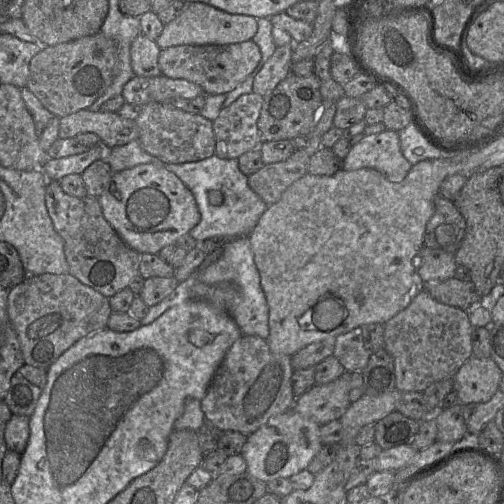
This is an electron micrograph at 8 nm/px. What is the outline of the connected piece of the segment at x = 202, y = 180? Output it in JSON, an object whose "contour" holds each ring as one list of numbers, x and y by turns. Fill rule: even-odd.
{"contour":[[214,154,198,161,164,164,180,178,196,200,201,219,188,234,197,241,217,236,229,239,248,237,268,208,249,186,248,176,239,169,237,159,224,159],[212,191,220,191,223,194,223,203,220,206,214,206,209,202,209,194]]}

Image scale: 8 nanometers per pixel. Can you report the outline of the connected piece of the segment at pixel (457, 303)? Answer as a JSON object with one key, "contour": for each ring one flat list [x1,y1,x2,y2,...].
{"contour":[[451,277,442,281,428,282,424,290,436,301,463,310,475,307,482,301,470,280,461,281]]}

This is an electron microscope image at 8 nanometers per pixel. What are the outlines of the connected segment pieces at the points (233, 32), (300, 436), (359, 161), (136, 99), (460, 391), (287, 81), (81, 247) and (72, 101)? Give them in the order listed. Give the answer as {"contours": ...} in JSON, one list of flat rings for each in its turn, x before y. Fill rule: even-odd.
{"contours":[[[190,2,177,18,164,26,155,41,161,49,177,45,229,45,252,40,257,29,257,18,253,16,231,14,202,2]],[[293,409,271,417,264,425,247,436,241,455,250,475,264,483,277,478,290,478,307,469,312,459,321,450,320,427]],[[388,129,379,134,366,136,353,145,342,165,345,171,375,169,391,182,402,181,411,167,412,164,401,152,398,132]],[[135,75,123,87,126,102,144,105,150,102,169,101,174,97,192,99,203,95,203,89,184,79,173,79,159,75,143,77]],[[471,356,452,377,461,405,484,403,499,390,503,372,490,358]],[[293,73,280,81,263,97,263,104,257,121,262,142,292,140,300,135,308,135,318,122,322,111,320,80,315,74,297,76]],[[86,196,83,201,85,214,80,228,74,236,64,241,69,274,109,298,128,287,130,281,140,275,141,253,130,248,105,219,99,197]],[[100,32,44,46,30,61,26,86,47,110,61,118,86,109,105,93,113,82,116,60,115,43]]]}

